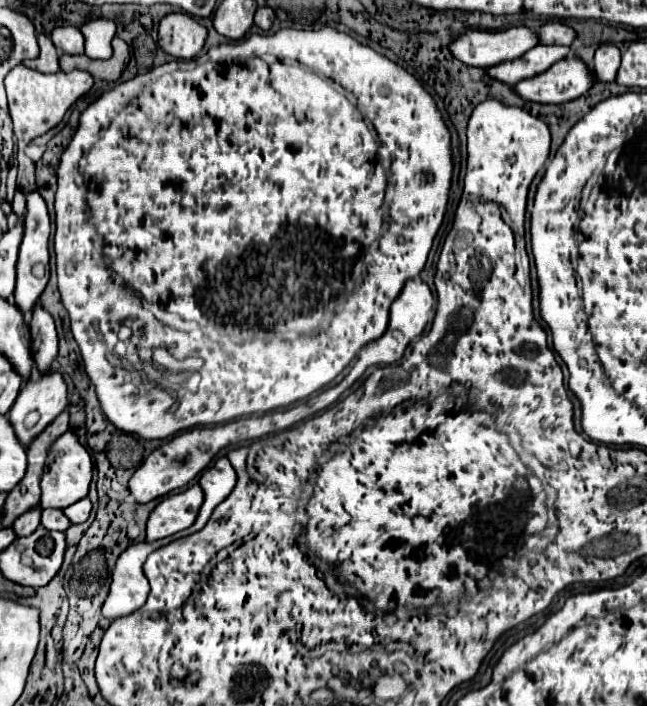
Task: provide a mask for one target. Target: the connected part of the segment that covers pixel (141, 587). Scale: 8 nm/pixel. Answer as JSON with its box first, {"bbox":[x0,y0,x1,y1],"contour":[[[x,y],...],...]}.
{"bbox":[103,537,171,621],"contour":[[[171,537],[159,541],[143,541],[131,545],[127,551],[121,553],[117,565],[111,575],[111,591],[103,603],[103,617],[109,621],[135,613],[149,595],[149,581],[143,573],[143,563],[149,553],[155,549],[171,543]]]}

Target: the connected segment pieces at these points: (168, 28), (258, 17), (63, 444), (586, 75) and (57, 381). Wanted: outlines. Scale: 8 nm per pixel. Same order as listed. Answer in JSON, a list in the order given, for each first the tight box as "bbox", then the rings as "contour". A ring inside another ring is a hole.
[{"bbox":[159,13,207,59],"contour":[[[167,13],[159,23],[159,47],[177,59],[193,59],[205,39],[207,29],[187,13]]]},{"bbox":[255,7,275,31],"contour":[[[259,7],[255,11],[255,25],[261,27],[263,31],[269,31],[269,27],[273,25],[273,19],[275,19],[275,13],[269,7]]]},{"bbox":[41,431,93,509],"contour":[[[67,431],[65,435],[61,435],[47,457],[47,467],[41,479],[41,507],[47,509],[65,509],[73,503],[77,503],[79,499],[87,497],[89,491],[89,483],[91,483],[91,475],[93,475],[93,463],[91,463],[91,455],[87,453],[87,449],[77,441],[77,437]]]},{"bbox":[515,57,593,103],"contour":[[[577,57],[555,63],[549,71],[515,85],[517,95],[535,103],[565,103],[585,95],[593,85],[589,65]]]},{"bbox":[7,369,67,447],"contour":[[[55,369],[49,375],[35,375],[25,381],[17,401],[7,413],[7,419],[13,425],[19,443],[29,447],[31,439],[41,435],[47,423],[51,423],[55,415],[63,413],[63,409],[67,409],[67,385]],[[33,411],[39,413],[39,421],[33,427],[25,427],[25,417]]]}]

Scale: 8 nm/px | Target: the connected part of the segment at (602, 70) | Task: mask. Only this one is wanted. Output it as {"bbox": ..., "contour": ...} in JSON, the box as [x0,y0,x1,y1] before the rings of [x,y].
{"bbox":[593,45,621,83],"contour":[[[601,45],[595,51],[595,59],[593,59],[593,71],[597,81],[613,83],[617,77],[619,61],[621,61],[621,51],[615,45]]]}

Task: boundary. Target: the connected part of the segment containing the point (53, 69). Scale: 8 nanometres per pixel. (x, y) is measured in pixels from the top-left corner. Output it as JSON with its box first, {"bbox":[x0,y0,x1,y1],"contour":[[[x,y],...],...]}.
{"bbox":[25,35,59,73],"contour":[[[37,35],[37,41],[39,41],[41,53],[39,53],[37,59],[25,61],[25,65],[35,69],[35,71],[41,71],[41,73],[57,73],[59,71],[59,61],[57,61],[59,57],[57,57],[55,45],[45,35]]]}

